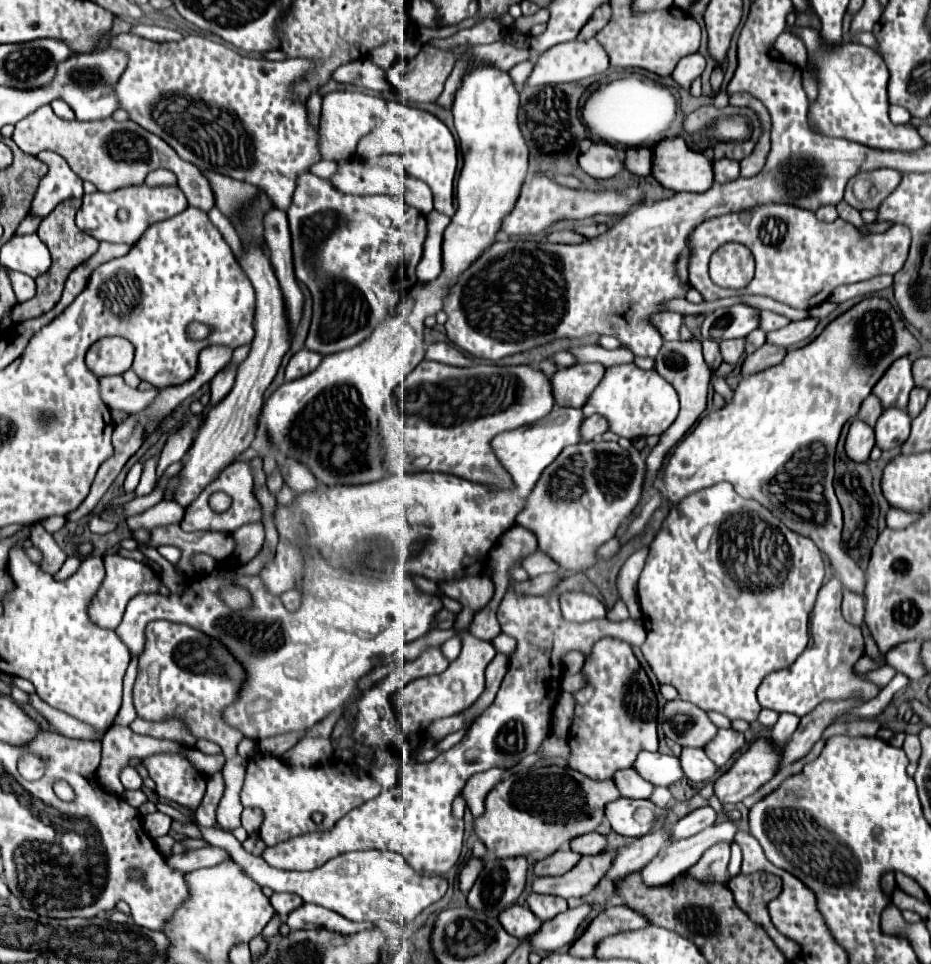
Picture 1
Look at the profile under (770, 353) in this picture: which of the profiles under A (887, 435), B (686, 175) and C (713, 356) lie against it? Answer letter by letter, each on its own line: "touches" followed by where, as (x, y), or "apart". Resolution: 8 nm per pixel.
A: apart
B: apart
C: apart

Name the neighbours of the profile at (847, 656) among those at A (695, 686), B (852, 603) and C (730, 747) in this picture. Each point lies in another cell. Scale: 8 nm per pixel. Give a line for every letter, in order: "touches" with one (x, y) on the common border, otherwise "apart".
A: touches (799, 655)
B: touches (842, 612)
C: apart

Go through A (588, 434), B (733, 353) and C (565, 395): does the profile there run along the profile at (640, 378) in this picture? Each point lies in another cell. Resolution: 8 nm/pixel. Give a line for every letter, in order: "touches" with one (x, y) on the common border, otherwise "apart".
A: touches (602, 417)
B: apart
C: touches (595, 388)

